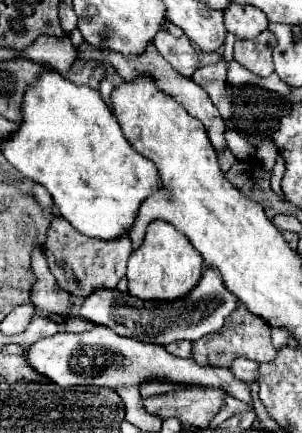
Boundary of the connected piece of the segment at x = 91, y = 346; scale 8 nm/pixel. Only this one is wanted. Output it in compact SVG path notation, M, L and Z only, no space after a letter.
M96 325L86 333L56 333L52 337L36 341L28 349L28 363L50 381L72 387L72 385L96 385L108 389L140 387L146 381L172 381L192 385L212 385L228 389L228 393L244 403L252 403L250 389L246 383L236 379L230 369L214 365L196 365L192 359L180 359L166 353L162 345L146 345L142 341L130 341L128 337L116 335L106 325Z

